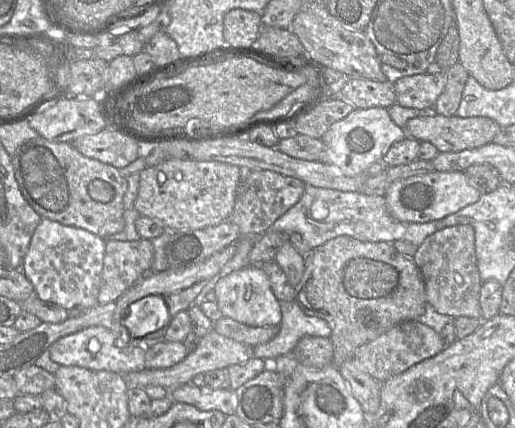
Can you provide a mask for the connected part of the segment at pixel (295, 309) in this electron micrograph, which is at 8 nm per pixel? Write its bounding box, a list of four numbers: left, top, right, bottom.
[254,301,329,361]

